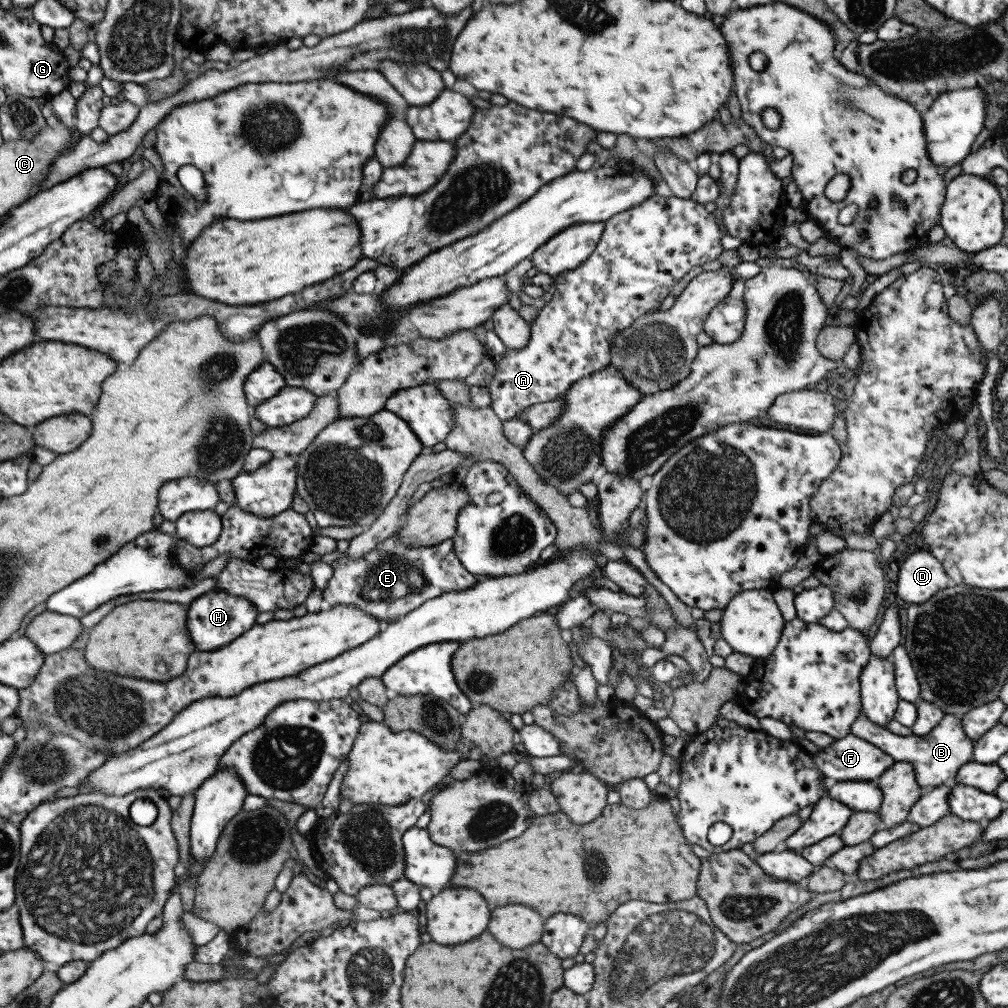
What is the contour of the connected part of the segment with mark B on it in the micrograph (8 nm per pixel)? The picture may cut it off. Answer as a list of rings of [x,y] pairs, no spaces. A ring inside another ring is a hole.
[[[861,710],[859,717],[851,726],[850,733],[881,748],[890,758],[894,758],[894,762],[910,762],[916,773],[916,782],[923,791],[951,783],[958,769],[973,758],[974,741],[966,736],[961,719],[953,714],[945,714],[943,719],[925,735],[898,736],[886,727],[872,722]]]

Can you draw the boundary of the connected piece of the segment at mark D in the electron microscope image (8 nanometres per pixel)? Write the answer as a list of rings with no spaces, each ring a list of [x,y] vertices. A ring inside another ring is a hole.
[[[918,550],[899,568],[896,592],[907,603],[922,604],[948,586],[942,563],[928,550]]]

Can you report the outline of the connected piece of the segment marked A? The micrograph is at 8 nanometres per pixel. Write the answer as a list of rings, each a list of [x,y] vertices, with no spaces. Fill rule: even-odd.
[[[654,194],[646,202],[634,205],[630,210],[612,216],[612,218],[605,222],[605,229],[603,230],[602,236],[587,260],[574,268],[574,270],[565,271],[564,273],[560,273],[560,275],[556,275],[556,278],[554,278],[555,285],[554,290],[552,289],[552,299],[542,309],[538,310],[538,316],[530,323],[531,340],[529,340],[528,346],[520,350],[506,348],[506,353],[504,353],[501,361],[495,363],[496,374],[493,376],[490,384],[486,386],[490,390],[492,398],[490,407],[494,409],[494,414],[503,422],[511,420],[518,413],[534,404],[547,403],[556,400],[558,397],[562,397],[576,381],[586,378],[597,370],[602,370],[611,361],[611,342],[613,342],[613,338],[619,332],[629,329],[637,318],[657,310],[664,298],[674,289],[674,286],[679,280],[688,274],[694,266],[701,266],[704,262],[710,262],[719,258],[719,254],[724,251],[720,244],[721,235],[721,228],[716,223],[713,214],[710,214],[704,205],[696,203],[694,199],[676,198],[674,195],[668,198]]]

